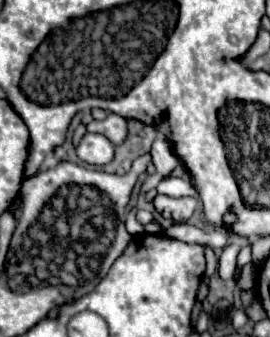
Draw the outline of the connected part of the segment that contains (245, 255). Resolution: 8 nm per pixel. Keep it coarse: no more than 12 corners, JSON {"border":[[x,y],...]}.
{"border":[[243,247],[237,258],[234,272],[239,279],[242,268],[252,261],[251,247]]}

